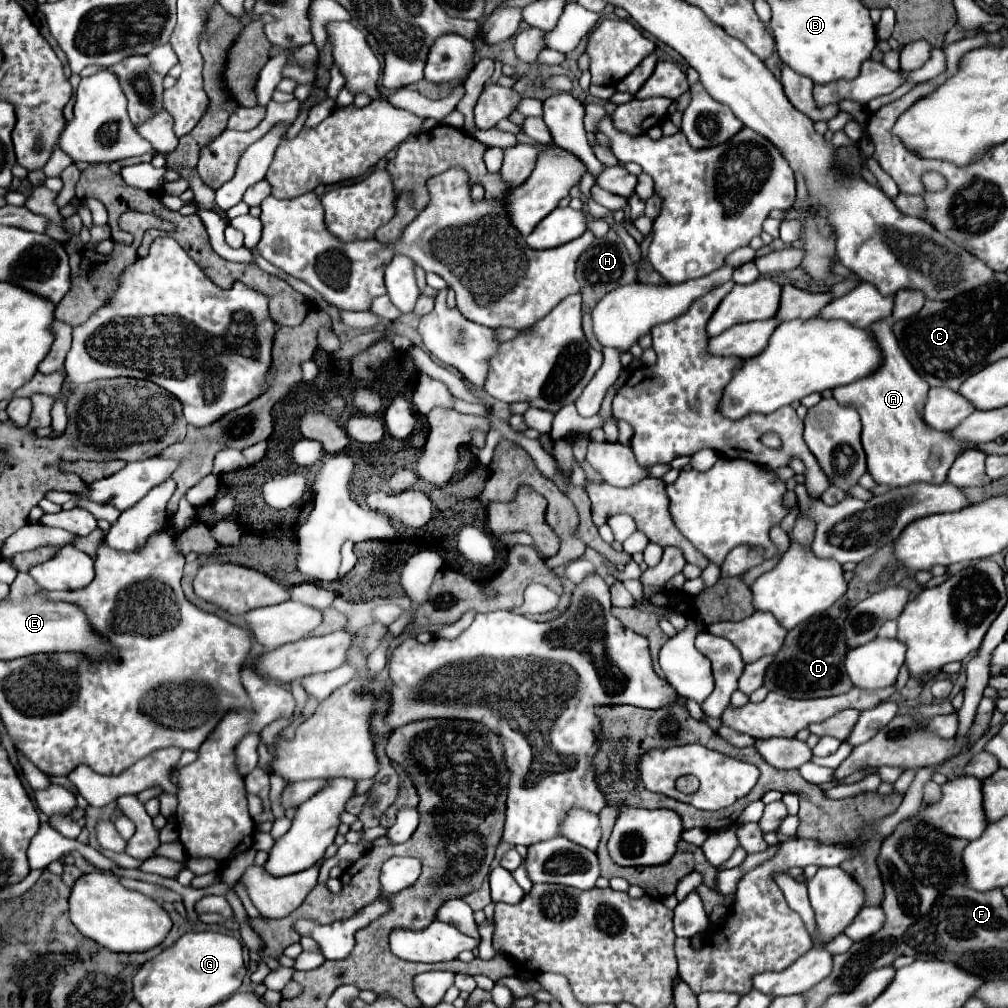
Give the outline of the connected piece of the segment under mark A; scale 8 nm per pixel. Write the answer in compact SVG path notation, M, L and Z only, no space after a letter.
M888 319L870 325L870 335L882 351L882 365L854 383L834 389L834 399L840 405L852 405L862 419L862 445L868 457L868 473L880 485L902 487L914 481L942 483L952 467L958 451L966 447L954 441L946 431L936 431L922 419L928 383L912 369L892 333Z

